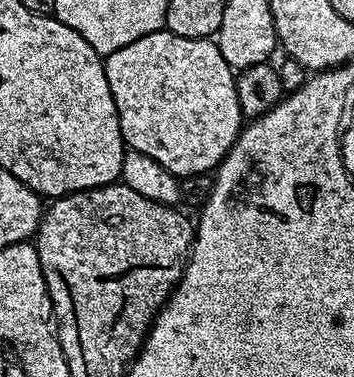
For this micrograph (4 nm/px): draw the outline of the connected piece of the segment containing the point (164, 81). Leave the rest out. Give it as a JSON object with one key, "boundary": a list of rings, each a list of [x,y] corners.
{"boundary":[[[164,28],[149,32],[148,35],[133,40],[131,44],[125,44],[123,48],[119,48],[105,58],[103,67],[105,68],[105,76],[109,80],[109,92],[113,92],[113,104],[117,104],[117,116],[121,124],[121,136],[124,143],[132,150],[145,152],[145,156],[157,160],[157,164],[161,164],[161,168],[165,168],[180,180],[193,178],[197,174],[211,174],[218,167],[219,163],[223,161],[223,157],[229,152],[229,148],[233,148],[240,130],[245,125],[241,104],[237,104],[236,71],[231,69],[230,64],[225,60],[225,56],[221,56],[218,41],[210,38],[177,36],[171,30]]]}

